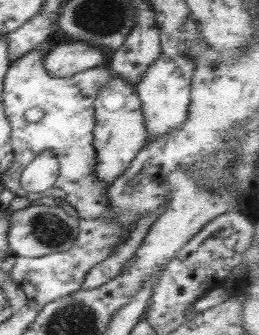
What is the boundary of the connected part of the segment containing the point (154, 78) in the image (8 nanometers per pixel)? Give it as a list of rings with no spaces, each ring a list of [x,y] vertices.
[[[184,54],[173,59],[161,55],[156,59],[156,63],[147,68],[142,80],[136,84],[136,92],[143,105],[149,142],[157,142],[157,140],[165,138],[167,134],[171,134],[175,128],[185,122],[187,108],[190,104],[190,83],[195,66],[195,61]]]

